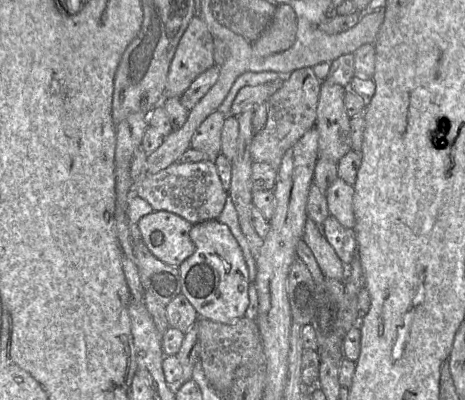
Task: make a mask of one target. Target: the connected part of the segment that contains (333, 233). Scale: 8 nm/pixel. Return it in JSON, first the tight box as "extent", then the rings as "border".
{"extent":[321,215,357,267],"border":[[[332,215],[326,218],[321,228],[340,260],[348,267],[352,263],[357,249],[354,230],[342,226]]]}

